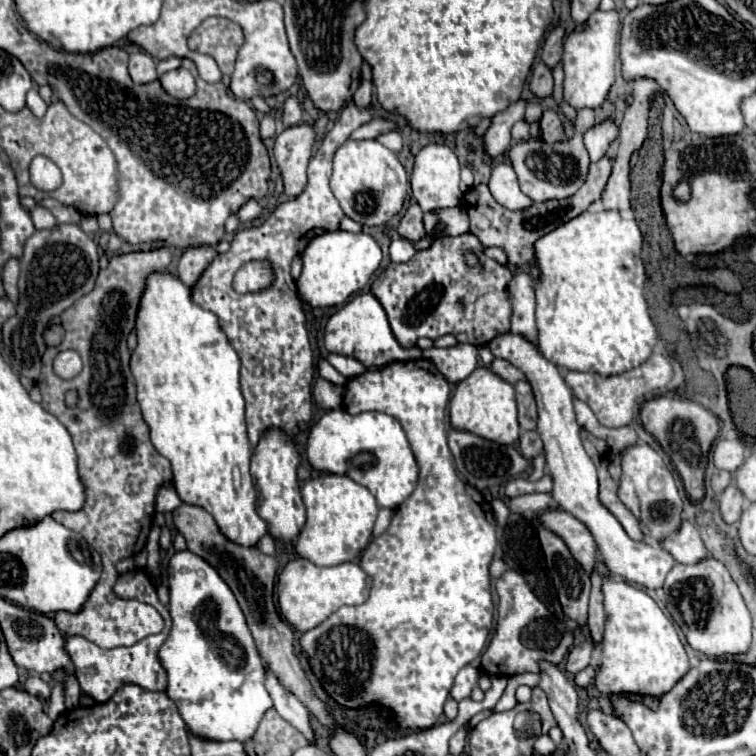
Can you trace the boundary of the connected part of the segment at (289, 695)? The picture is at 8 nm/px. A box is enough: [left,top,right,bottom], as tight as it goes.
[265,668,315,744]

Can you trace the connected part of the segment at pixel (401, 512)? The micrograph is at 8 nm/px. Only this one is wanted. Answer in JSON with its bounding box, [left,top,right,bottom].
[299,358,498,730]

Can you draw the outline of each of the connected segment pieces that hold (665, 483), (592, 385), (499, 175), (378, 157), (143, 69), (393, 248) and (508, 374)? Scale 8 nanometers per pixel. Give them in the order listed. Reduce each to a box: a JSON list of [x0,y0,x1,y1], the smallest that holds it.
[[619,444,681,540],[565,354,673,428],[487,164,533,210],[331,140,409,226],[129,52,157,84],[389,238,415,264],[491,358,525,384]]

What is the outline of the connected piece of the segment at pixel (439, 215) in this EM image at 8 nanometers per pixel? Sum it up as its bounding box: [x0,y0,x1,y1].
[425,206,469,236]

